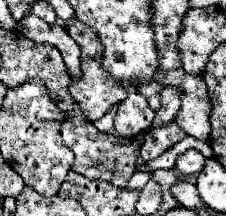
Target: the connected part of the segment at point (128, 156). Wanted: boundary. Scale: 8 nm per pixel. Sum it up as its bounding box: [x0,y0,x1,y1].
[61,115,143,189]

